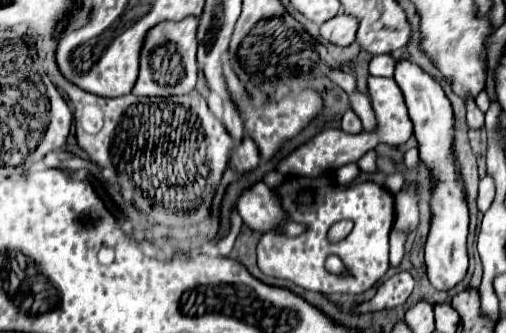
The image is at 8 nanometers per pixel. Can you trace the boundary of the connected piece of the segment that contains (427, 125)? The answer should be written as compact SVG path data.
M398 60L394 80L398 82L400 90L404 92L406 108L410 120L414 122L414 134L418 138L420 160L428 164L436 182L434 196L430 200L432 206L432 226L426 242L426 270L428 280L436 290L452 290L458 282L464 280L468 272L468 252L466 252L466 234L468 234L468 208L466 208L466 192L460 190L460 176L450 156L452 150L452 136L450 128L454 124L452 106L446 98L442 86L428 76L418 64L410 60Z

